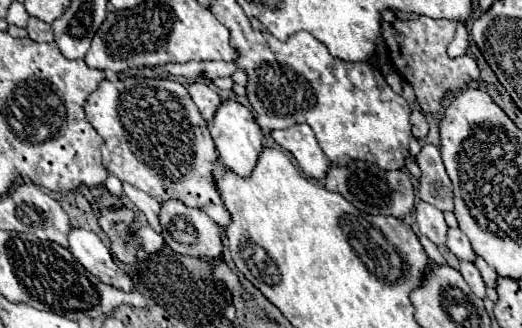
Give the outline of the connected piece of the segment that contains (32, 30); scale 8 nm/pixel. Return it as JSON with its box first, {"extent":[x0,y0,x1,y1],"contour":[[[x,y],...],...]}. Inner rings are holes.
{"extent":[27,18,53,42],"contour":[[[29,18],[27,32],[29,32],[29,38],[35,42],[51,42],[53,40],[51,26],[39,18]]]}

